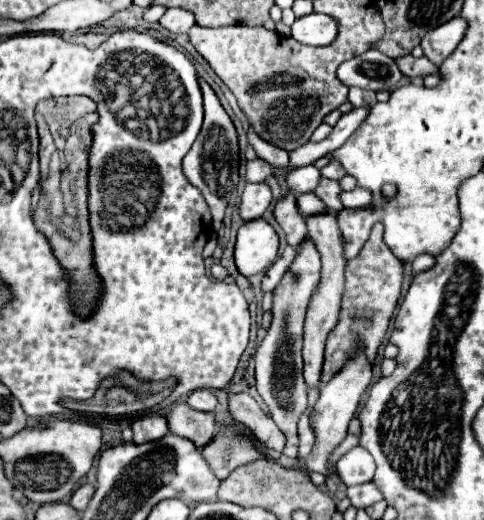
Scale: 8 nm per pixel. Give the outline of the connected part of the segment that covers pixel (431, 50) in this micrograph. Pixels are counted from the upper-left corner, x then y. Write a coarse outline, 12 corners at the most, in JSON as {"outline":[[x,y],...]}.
{"outline":[[460,16],[422,38],[424,56],[440,66],[464,38]]}

